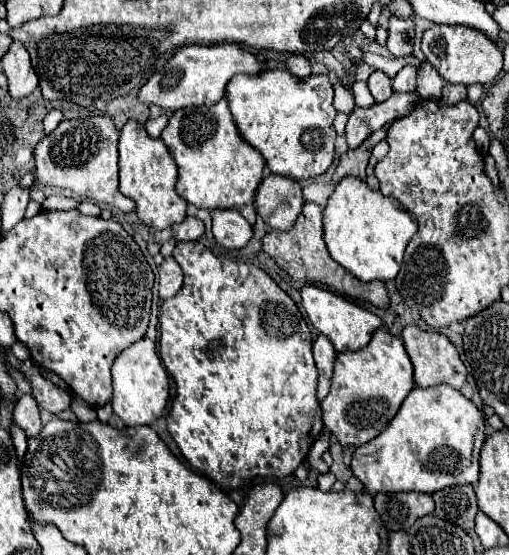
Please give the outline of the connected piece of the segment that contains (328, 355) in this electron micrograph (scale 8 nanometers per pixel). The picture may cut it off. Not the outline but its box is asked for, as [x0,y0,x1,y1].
[314,334,336,402]

